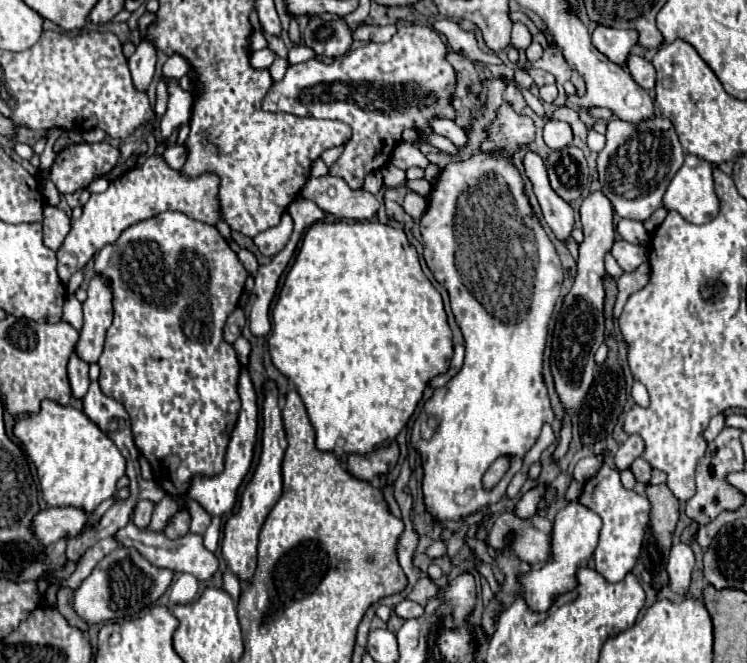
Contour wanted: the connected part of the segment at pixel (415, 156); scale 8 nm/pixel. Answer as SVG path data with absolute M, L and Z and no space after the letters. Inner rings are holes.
M398 144L398 148L394 148L392 156L390 156L390 162L402 170L410 168L410 166L428 166L428 158L414 146L414 144Z

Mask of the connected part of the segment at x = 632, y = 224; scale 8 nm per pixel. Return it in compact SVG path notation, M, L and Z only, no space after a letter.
M620 220L616 230L630 244L642 244L642 246L648 244L649 234L646 232L646 228L644 228L642 222L636 222L636 220Z

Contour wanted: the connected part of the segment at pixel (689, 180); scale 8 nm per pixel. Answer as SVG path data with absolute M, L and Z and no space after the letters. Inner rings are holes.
M686 156L684 158L684 164L682 168L676 172L676 176L672 178L666 194L664 194L664 200L662 200L662 206L668 210L668 212L678 212L686 222L692 222L692 224L706 224L710 222L716 214L718 214L718 198L714 194L714 180L712 180L712 164L710 162L704 162L700 160L698 156Z

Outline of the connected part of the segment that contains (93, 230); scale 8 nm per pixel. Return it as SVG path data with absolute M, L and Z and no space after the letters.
M150 156L142 166L132 168L118 180L110 182L108 190L102 194L90 194L90 200L82 206L80 220L72 222L72 230L68 232L66 240L62 242L62 248L56 250L58 266L56 272L62 282L68 282L68 278L82 270L86 262L106 244L114 244L122 230L128 226L154 218L160 212L172 210L182 212L188 218L200 220L204 224L216 224L220 220L220 204L218 204L218 188L220 178L214 174L202 174L198 178L186 178L182 172L170 168L164 160L164 156Z

